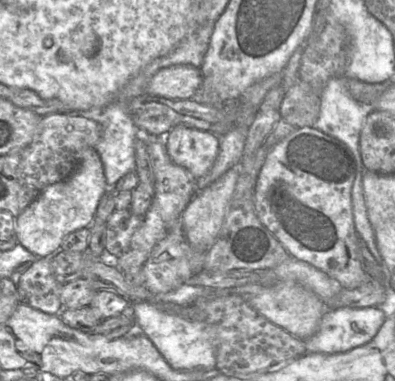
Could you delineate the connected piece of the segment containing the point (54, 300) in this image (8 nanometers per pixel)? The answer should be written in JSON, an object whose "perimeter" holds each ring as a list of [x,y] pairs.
{"perimeter":[[[41,257],[20,273],[16,289],[20,303],[57,315],[62,308],[62,286],[53,274],[50,257]]]}

